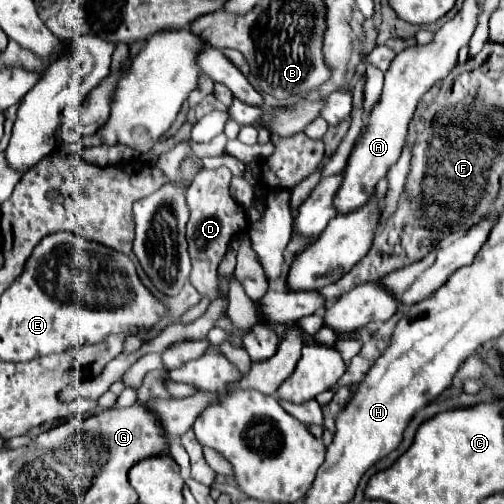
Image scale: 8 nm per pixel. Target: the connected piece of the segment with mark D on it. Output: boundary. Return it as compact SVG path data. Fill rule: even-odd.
M219 167L213 171L203 169L187 191L187 203L191 209L187 223L187 243L193 265L189 281L201 295L209 295L211 299L217 297L217 267L225 255L227 243L247 229L243 209L229 195L229 181L231 171L227 167Z

